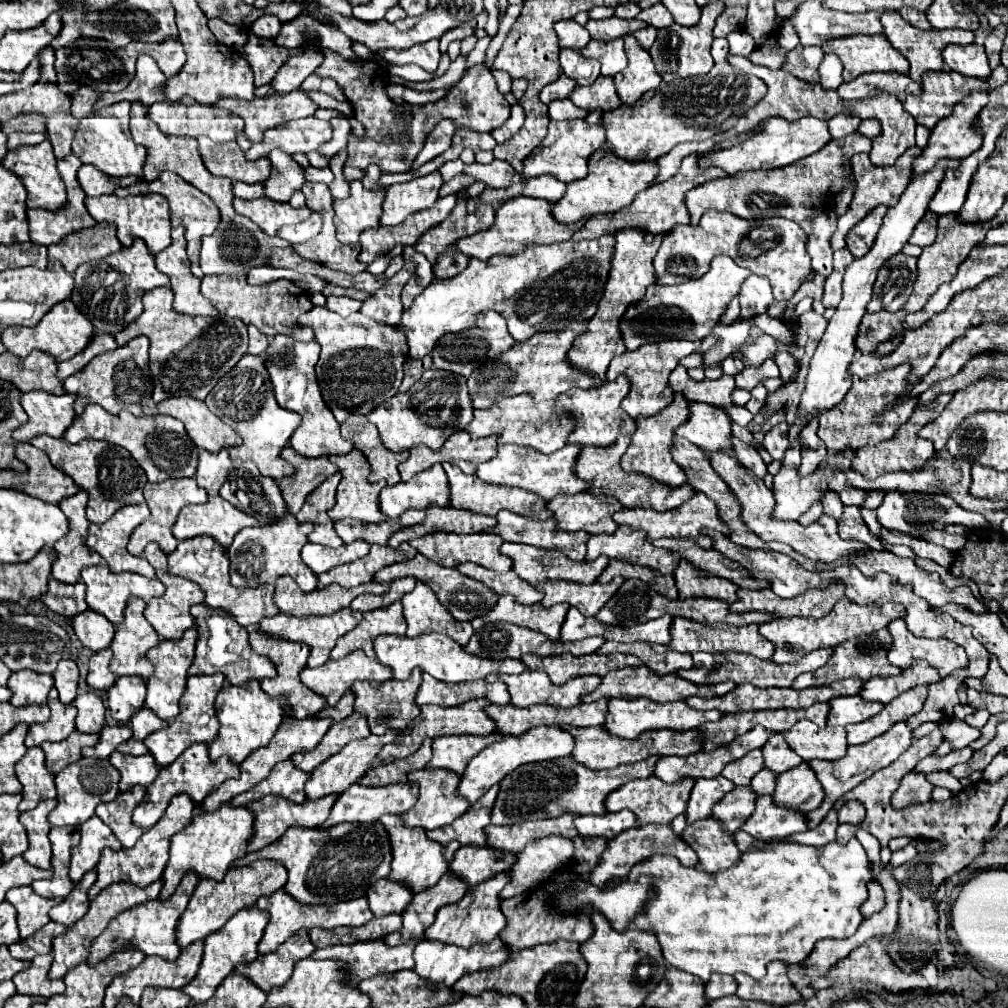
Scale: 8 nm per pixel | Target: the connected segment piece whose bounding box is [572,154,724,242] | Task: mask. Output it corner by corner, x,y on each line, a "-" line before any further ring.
692,154
692,156
686,156
682,160
682,166
678,170
678,174
674,174
670,180
666,182
660,182
660,184
652,184
650,188
642,190
636,194
636,200
632,202
632,206
626,208
626,214
624,210
620,212
614,212
614,214
608,214
608,216
594,216
590,218
584,228
580,228
572,240
588,240
588,238
600,238
602,234
616,234
618,230
624,230
624,228
638,228
644,232
644,238
646,242
652,242
658,234
664,234
664,232
670,232
676,224
690,224
690,218
688,218
688,210
684,206
684,194
694,188
694,186
700,186
704,184
706,180
710,178
718,178
718,176
724,176
722,170
718,168
710,168
710,170
700,170
698,168
698,154

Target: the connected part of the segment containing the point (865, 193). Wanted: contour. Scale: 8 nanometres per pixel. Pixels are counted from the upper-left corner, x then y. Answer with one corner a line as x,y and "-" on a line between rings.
912,146
910,150
906,150
906,154
902,154
894,166
888,166
888,168
878,168
870,162
868,154
856,154
854,158
850,158
850,166
852,166
852,172
854,172
854,180
856,180
856,192
854,192
854,198
850,202
850,208
846,210
846,214
842,214
838,218
838,228
834,232
834,238
832,238
832,250
838,250
838,248
844,248
846,242
844,242
844,236
846,232
858,224
870,210
874,210
876,206
884,204
884,206
894,206
898,204
898,198
900,194
906,190
908,182
910,182
910,172
912,172
912,160
920,154
922,150
918,146

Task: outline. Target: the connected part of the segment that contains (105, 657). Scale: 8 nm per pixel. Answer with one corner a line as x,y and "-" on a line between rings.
104,648
104,650
96,652
90,658
90,664
88,664
88,686
92,690
108,690
114,684
116,676
108,670
110,658
112,658
112,650
110,648

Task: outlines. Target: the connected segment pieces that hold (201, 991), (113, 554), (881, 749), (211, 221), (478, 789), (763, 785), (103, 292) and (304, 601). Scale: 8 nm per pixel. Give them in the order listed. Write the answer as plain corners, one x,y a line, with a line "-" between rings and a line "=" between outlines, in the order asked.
246,908
246,910
238,912
234,918
230,918
230,922
226,922
226,926
222,930
210,934
204,940
204,956
202,956
200,970
194,976
194,980
182,988
182,992
188,994
194,1004
202,1004
202,1002
210,1000
214,996
214,990
220,986
220,982
236,966
248,964
258,956
256,948
258,948
258,942
260,942
262,934
264,934
266,924
268,924
268,914
266,912
260,912
258,908
=
134,504
134,506
122,506
122,510
118,510
110,520
106,520
104,524
90,524
88,528
88,538
86,538
86,546
94,552
98,552
106,564
110,566
112,572
136,572
140,576
146,576
146,578
156,578
156,572
154,568
150,566
150,562
146,558
136,558
132,556
126,546
128,546
128,538
132,534
132,530
144,522
146,518
150,516
148,512
148,506
146,504
=
898,722
898,726
894,726
894,730
888,730
886,734
882,734
882,738
874,738
874,742
866,742
862,746
850,746
846,756
840,760
810,760
808,764
812,766
812,770
816,772
818,780
822,782
822,788
826,792
826,798
822,802
822,806
814,812
808,814
808,826
814,828
820,824
820,820
832,810
834,802
846,794
848,790
852,790
854,786
858,786
862,780
870,778
876,770
892,764
902,752
906,752
914,742
914,730
906,724
906,722
=
170,171
161,172
158,179
150,182
150,192
161,194
168,200
172,226
184,226
186,242
188,242
186,250
188,250
188,260
190,260
190,266
192,266
192,274
202,278
202,270
198,266
200,238
206,236
206,234
212,234
218,228
218,222
220,222
218,206
212,202
210,196
206,196
204,192
200,192
198,188
194,188
188,182
184,182
184,179
=
538,726
522,736
504,736
500,742
490,744
488,748
484,748
480,754
476,754
470,760
466,772
460,778
456,794
464,796
470,804
474,804
482,794
486,794
490,790
490,786
498,784
506,774
510,774
518,766
530,764
530,762
564,758
564,756
570,756
572,748
574,748
574,738
568,732
560,730
558,726
=
766,768
762,772
758,772
758,776
754,776
754,780
750,782
750,788
760,796
772,794
774,786
776,786
776,774
772,770
766,770
=
136,238
130,248
122,248
102,260
82,264
74,274
74,292
70,300
92,322
96,332
114,336
142,314
142,294
156,286
168,286
168,278
156,270
146,244
=
282,576
276,580
274,604
280,608
280,612
294,614
298,618
330,616
340,608
346,608
360,594
384,594
386,590
388,590
388,584
368,582
356,588
342,588
338,584
332,584
322,590
314,590
306,594
298,590
298,584
292,578

